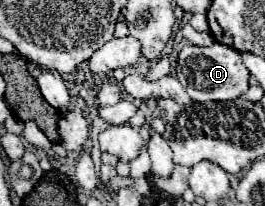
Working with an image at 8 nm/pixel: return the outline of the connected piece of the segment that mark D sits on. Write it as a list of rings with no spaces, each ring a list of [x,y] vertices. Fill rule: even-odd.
[[[187,44],[177,56],[175,78],[189,92],[195,102],[225,102],[235,100],[249,88],[249,70],[243,66],[241,56],[235,48],[213,44],[213,46],[193,46]]]

